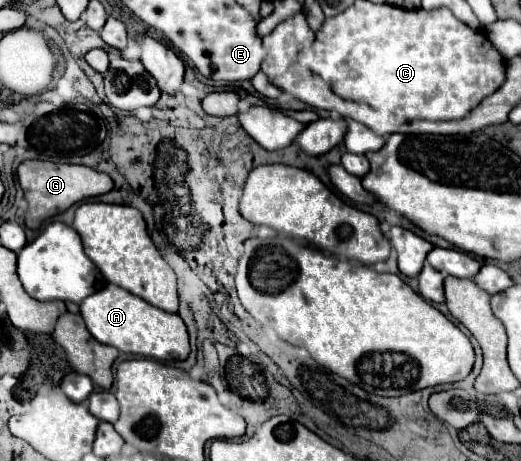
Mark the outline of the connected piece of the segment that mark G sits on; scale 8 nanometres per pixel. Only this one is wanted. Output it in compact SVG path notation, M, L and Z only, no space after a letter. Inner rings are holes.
M25 160L17 168L17 180L25 192L25 200L29 204L25 212L25 226L31 230L37 230L45 220L53 218L55 214L65 212L69 206L83 198L107 194L113 190L113 180L97 172L89 166L77 166L77 164L55 164L55 162L45 162L45 160Z

